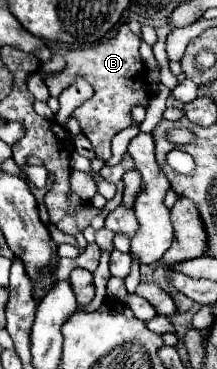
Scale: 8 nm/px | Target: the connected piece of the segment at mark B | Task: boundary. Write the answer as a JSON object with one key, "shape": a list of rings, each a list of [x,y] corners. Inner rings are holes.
{"shape":[[[123,24],[117,32],[115,38],[101,42],[93,48],[77,48],[77,50],[69,50],[65,54],[65,70],[59,74],[49,74],[45,78],[45,86],[49,88],[51,96],[59,96],[63,86],[67,86],[69,82],[73,82],[73,78],[77,76],[85,76],[91,86],[95,88],[93,98],[89,98],[81,108],[77,108],[73,112],[73,116],[81,122],[83,134],[91,140],[93,150],[97,154],[97,158],[109,158],[111,156],[111,138],[133,124],[131,120],[131,108],[137,104],[145,104],[145,100],[149,100],[149,92],[147,88],[147,74],[145,74],[145,64],[139,56],[139,46],[141,46],[141,38],[131,32],[131,28],[127,24]]]}

